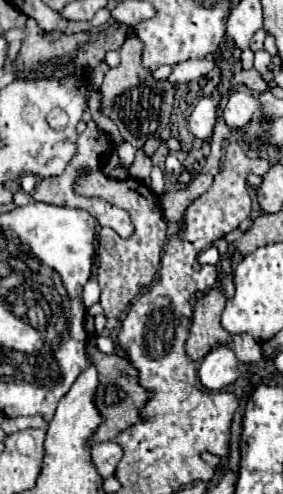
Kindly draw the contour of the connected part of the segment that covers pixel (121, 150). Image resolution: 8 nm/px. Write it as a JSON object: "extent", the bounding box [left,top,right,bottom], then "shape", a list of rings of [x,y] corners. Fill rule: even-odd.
{"extent":[116,143,134,165],"shape":[[[122,143],[122,145],[116,149],[116,153],[118,153],[118,157],[120,157],[120,161],[122,161],[124,165],[132,165],[132,161],[134,161],[134,147],[132,147],[130,143]]]}

